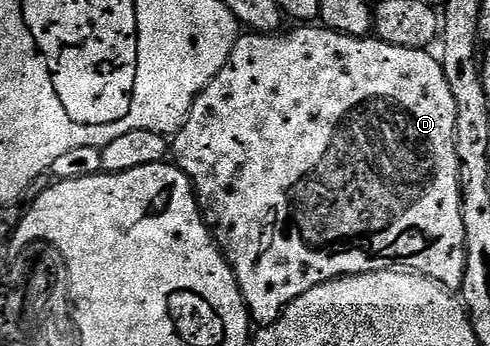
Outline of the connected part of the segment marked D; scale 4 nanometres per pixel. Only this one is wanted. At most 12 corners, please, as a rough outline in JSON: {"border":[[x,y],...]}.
{"border":[[242,34],[172,156],[253,323],[461,289],[437,55]]}

